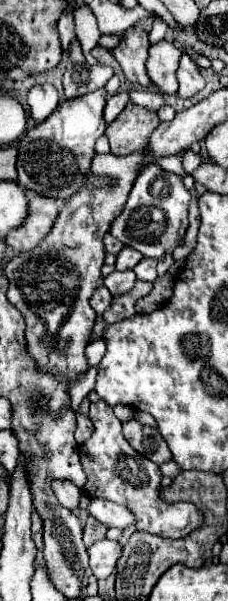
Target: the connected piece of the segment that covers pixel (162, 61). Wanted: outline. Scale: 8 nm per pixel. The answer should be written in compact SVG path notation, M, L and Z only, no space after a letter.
M162 40L154 46L150 46L146 70L148 70L150 80L164 94L176 94L178 92L178 84L176 84L178 60L180 60L180 50L170 40Z

